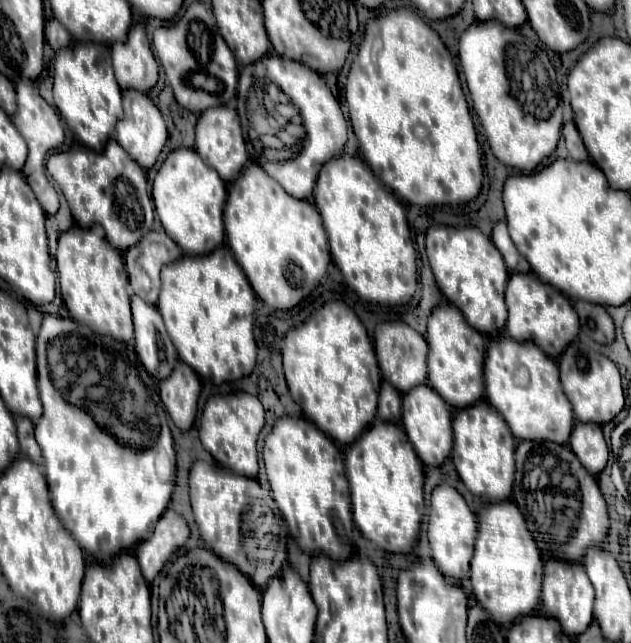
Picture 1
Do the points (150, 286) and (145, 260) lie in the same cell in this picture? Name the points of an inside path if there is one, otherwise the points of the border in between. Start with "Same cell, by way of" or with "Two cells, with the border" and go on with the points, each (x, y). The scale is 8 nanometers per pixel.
Same cell, by way of (152, 286), (154, 278)

